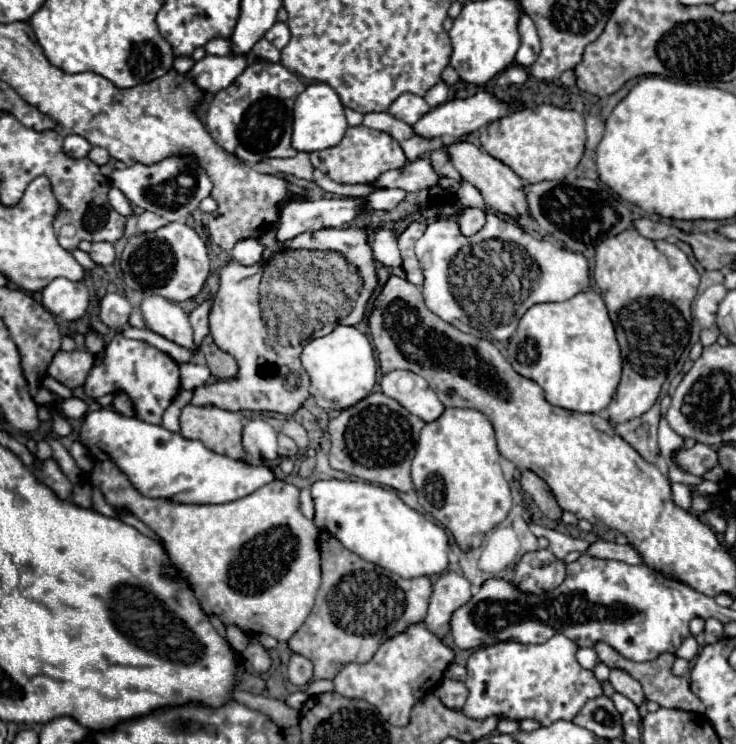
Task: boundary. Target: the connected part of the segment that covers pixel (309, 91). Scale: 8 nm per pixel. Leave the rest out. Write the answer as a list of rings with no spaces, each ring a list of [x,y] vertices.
[[[322,82],[310,84],[294,104],[294,132],[292,132],[292,146],[300,152],[314,152],[314,150],[326,150],[344,138],[344,132],[348,128],[346,114],[344,114],[344,104],[340,96]]]

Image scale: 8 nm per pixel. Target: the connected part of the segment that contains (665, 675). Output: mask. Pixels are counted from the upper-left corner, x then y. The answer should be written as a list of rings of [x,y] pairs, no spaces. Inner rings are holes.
[[[598,642],[598,644],[594,646],[594,650],[596,650],[596,654],[598,654],[598,660],[604,662],[608,668],[620,668],[620,670],[628,672],[632,678],[636,678],[636,680],[642,684],[644,694],[646,694],[648,700],[654,700],[654,702],[658,702],[660,706],[666,706],[666,708],[678,708],[678,710],[688,710],[688,712],[704,714],[706,708],[704,708],[704,704],[700,702],[700,698],[690,690],[688,678],[686,678],[686,676],[676,678],[676,676],[672,674],[672,664],[674,664],[674,660],[676,660],[674,654],[660,654],[656,660],[638,664],[638,662],[632,662],[632,660],[624,660],[624,656],[620,656],[614,648],[610,648],[610,646],[604,644],[604,642]]]

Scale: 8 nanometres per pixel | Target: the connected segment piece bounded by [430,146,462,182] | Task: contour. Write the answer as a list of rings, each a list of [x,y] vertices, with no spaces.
[[[444,146],[444,148],[438,148],[438,150],[434,150],[432,154],[430,154],[430,160],[432,160],[432,166],[434,166],[434,170],[440,174],[440,176],[446,176],[446,178],[452,178],[452,180],[462,180],[460,178],[460,174],[456,172],[456,168],[452,166],[452,162],[450,162],[450,156],[448,156],[448,148]]]

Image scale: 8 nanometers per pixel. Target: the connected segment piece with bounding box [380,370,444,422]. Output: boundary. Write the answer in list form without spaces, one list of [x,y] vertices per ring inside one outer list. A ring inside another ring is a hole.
[[[396,370],[384,374],[380,386],[386,396],[400,402],[404,408],[408,408],[408,412],[420,416],[424,422],[436,420],[444,410],[436,394],[428,388],[426,380],[414,372]]]

